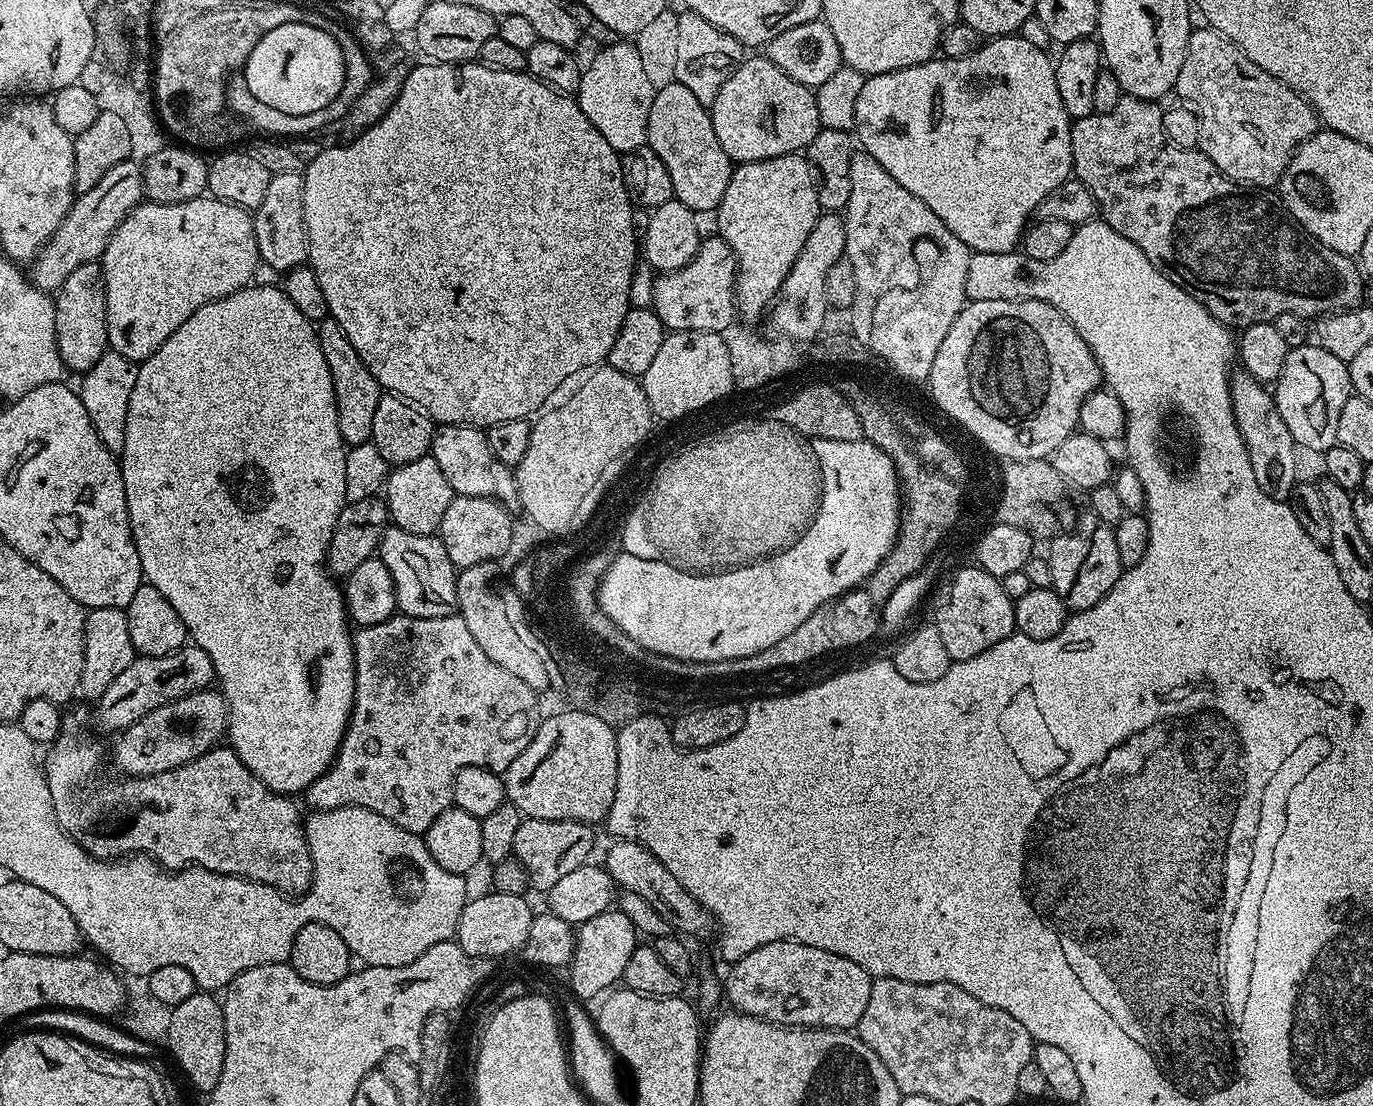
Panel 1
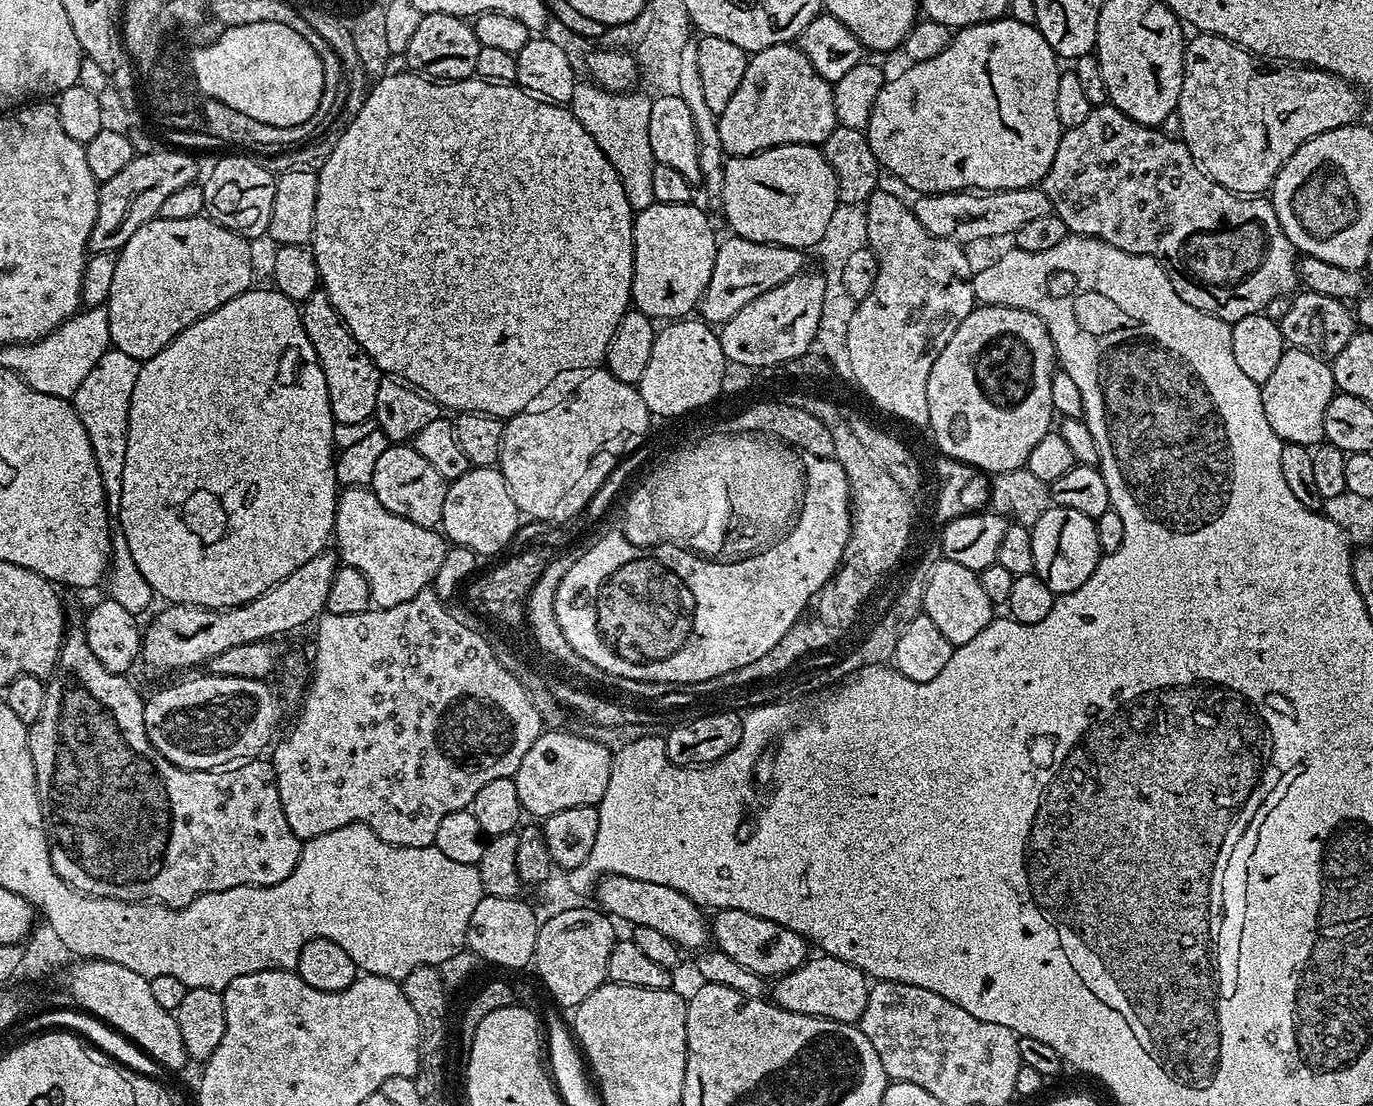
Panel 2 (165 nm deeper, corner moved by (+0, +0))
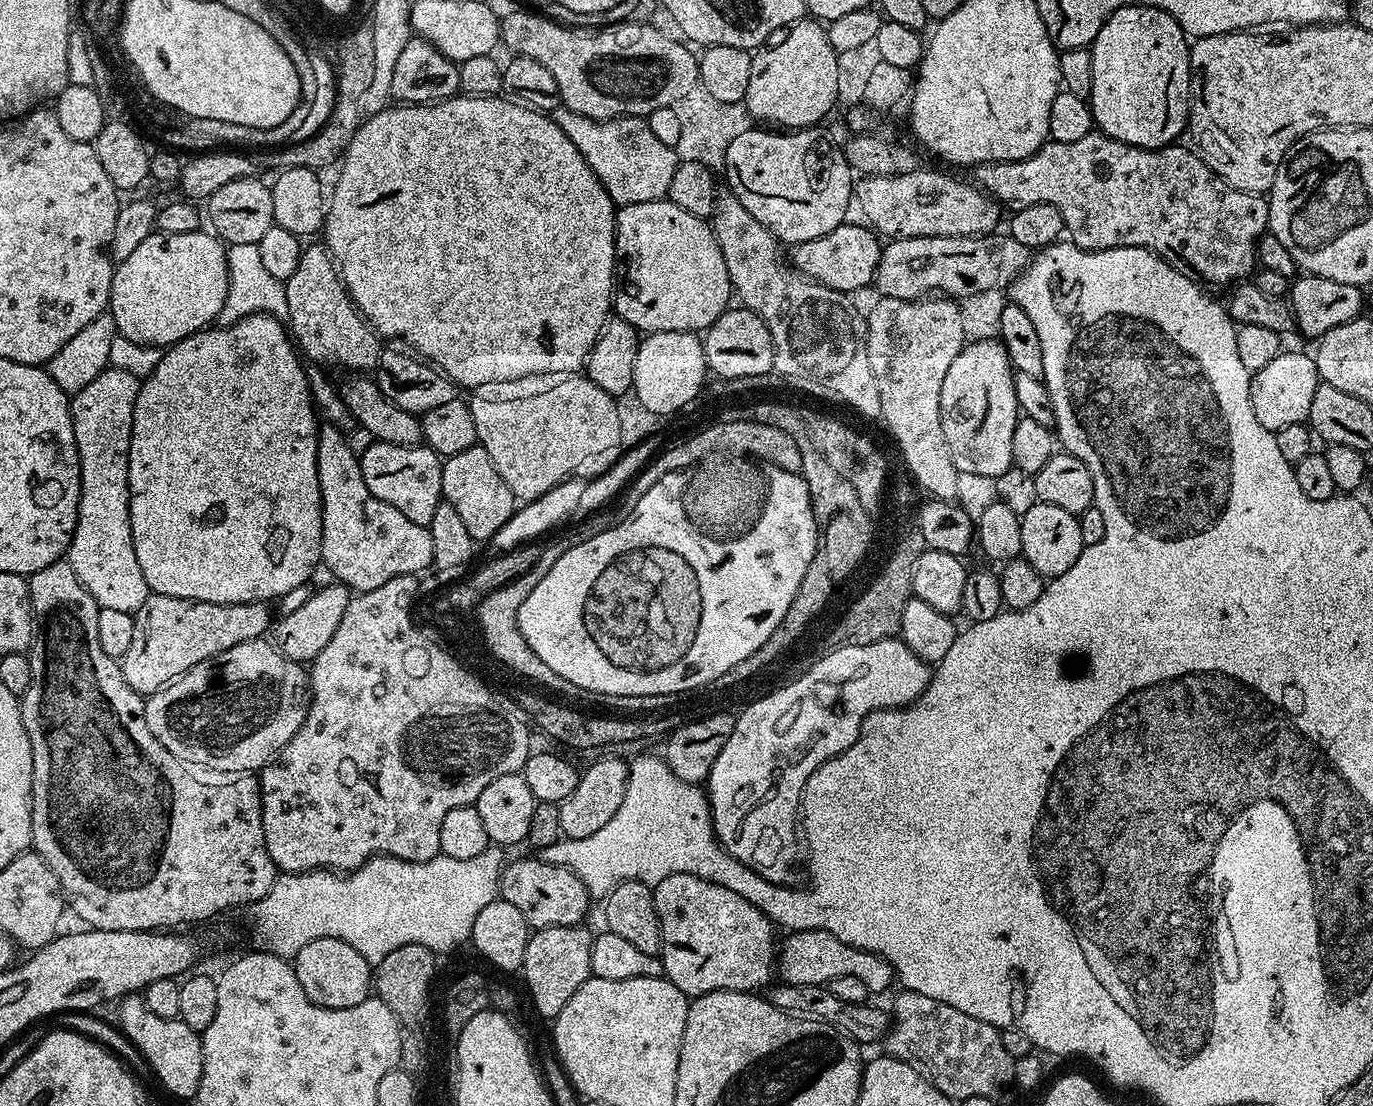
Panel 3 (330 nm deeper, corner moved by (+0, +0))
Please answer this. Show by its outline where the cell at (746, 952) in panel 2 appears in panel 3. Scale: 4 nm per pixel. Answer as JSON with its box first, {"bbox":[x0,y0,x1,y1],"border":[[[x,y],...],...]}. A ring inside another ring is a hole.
{"bbox":[778,930,894,993],"border":[[[826,930],[789,931],[778,948],[778,976],[786,984],[831,985],[838,978],[858,978],[869,993],[884,992],[894,984],[894,973],[890,962],[878,954],[858,950],[830,934]]]}

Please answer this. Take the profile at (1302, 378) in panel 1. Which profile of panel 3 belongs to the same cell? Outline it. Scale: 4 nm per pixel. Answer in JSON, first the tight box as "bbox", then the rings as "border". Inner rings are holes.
{"bbox":[1250,350,1321,432],"border":[[[1282,350],[1270,361],[1267,366],[1262,366],[1262,370],[1251,373],[1252,385],[1250,386],[1250,402],[1254,406],[1254,414],[1266,430],[1275,432],[1282,426],[1294,426],[1295,424],[1305,423],[1310,414],[1310,402],[1314,402],[1314,390],[1318,390],[1321,384],[1318,366],[1316,365],[1315,355],[1304,352],[1288,352]]]}

